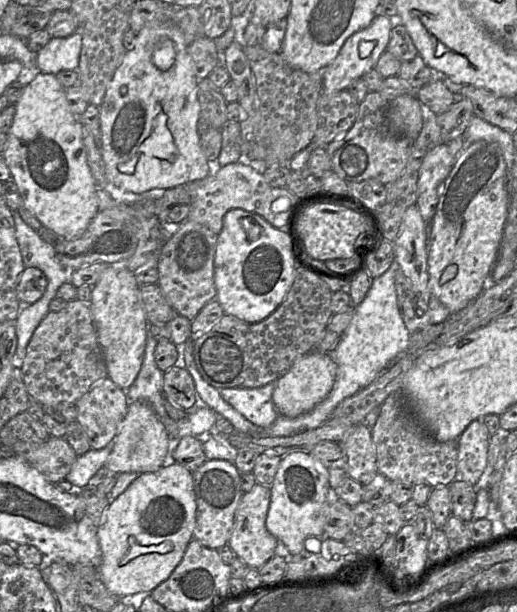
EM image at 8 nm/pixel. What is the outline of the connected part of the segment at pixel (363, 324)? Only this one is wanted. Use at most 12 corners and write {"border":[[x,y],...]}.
{"border":[[398,262],[373,278],[335,349],[332,390],[309,412],[251,435],[321,426],[371,384],[411,334],[395,291]]}

